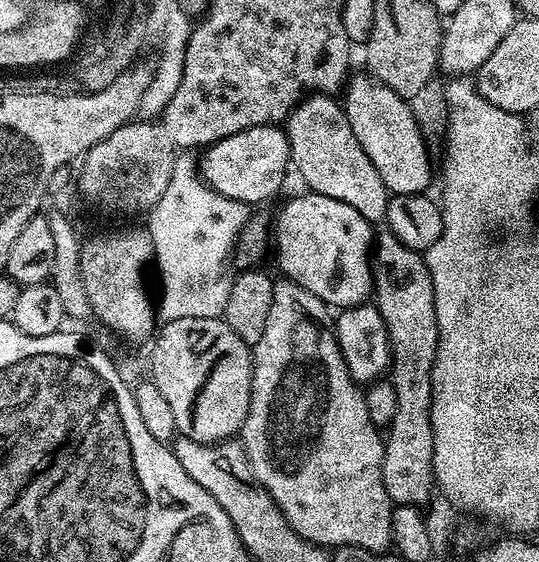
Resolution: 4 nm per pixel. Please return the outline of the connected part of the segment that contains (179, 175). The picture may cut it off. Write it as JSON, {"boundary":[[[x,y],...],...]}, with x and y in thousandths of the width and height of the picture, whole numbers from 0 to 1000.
{"boundary":[[[336,272],[319,295],[315,331],[308,345],[273,379],[271,404],[282,425],[286,477],[297,482],[297,534],[293,527],[293,562],[306,577],[330,566],[410,568],[419,552],[419,530],[427,530],[432,493],[423,491],[423,461],[440,440],[453,399],[464,390],[462,365],[429,356],[404,345],[371,315],[365,283],[354,272]]]}

